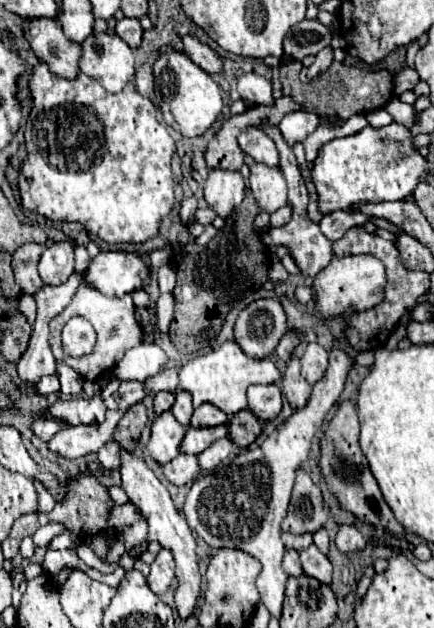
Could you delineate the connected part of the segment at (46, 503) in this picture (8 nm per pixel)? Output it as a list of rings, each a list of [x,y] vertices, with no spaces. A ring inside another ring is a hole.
[[[31,479],[31,481],[33,481],[33,485],[35,485],[37,497],[39,497],[39,511],[41,511],[41,513],[49,513],[49,511],[53,509],[53,505],[55,505],[55,499],[51,497],[51,493],[47,491],[47,487],[45,487],[41,481],[37,481],[37,479]]]

